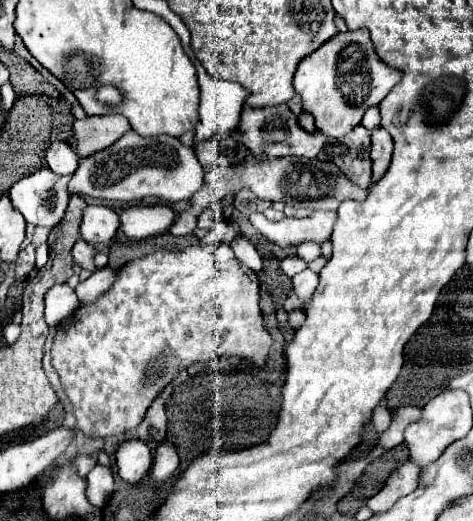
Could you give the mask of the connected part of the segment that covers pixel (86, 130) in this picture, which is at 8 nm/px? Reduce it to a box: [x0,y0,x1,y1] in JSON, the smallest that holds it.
[73,113,131,157]

